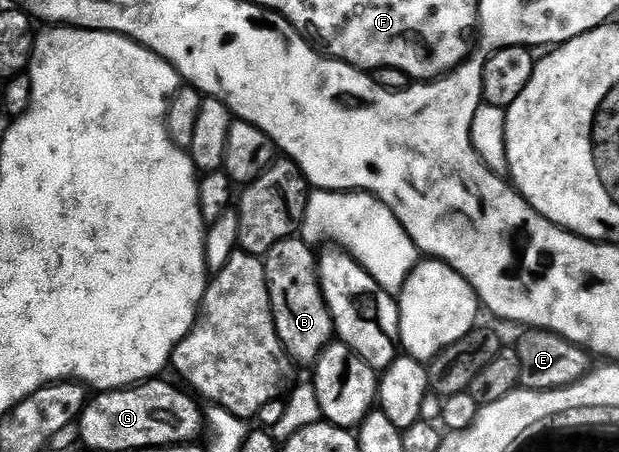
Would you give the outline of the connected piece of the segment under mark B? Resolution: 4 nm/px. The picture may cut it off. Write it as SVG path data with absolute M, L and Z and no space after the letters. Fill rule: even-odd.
M298 236L286 237L281 243L277 243L277 247L267 252L265 264L278 338L281 339L290 359L298 364L312 364L318 360L334 336L331 312L328 311L323 290L319 285L316 250Z

